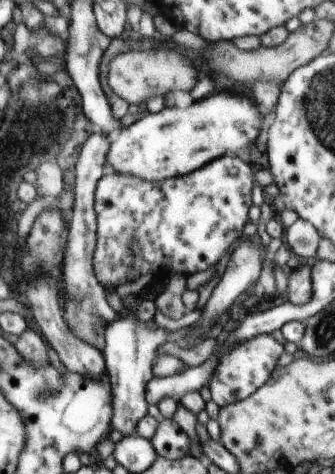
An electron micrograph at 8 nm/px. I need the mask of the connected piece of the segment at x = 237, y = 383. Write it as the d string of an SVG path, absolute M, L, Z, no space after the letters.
M270 334L256 335L237 343L231 351L227 351L220 357L213 369L213 375L207 384L211 395L210 400L220 408L249 397L269 379L269 375L275 369L277 359L283 352L284 347Z

